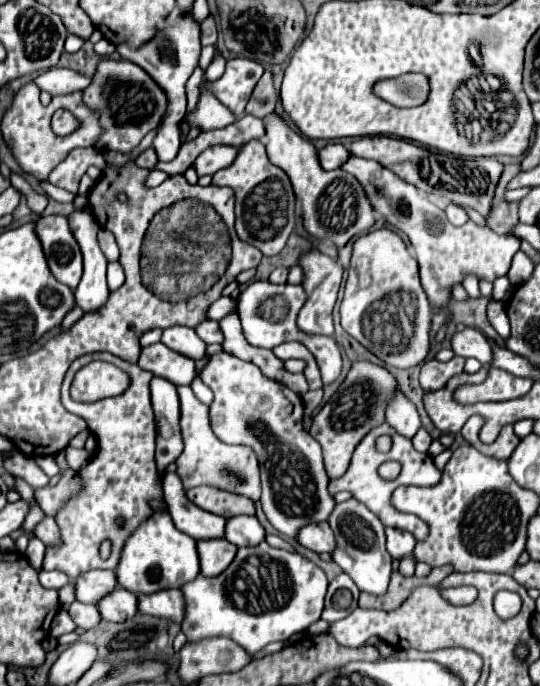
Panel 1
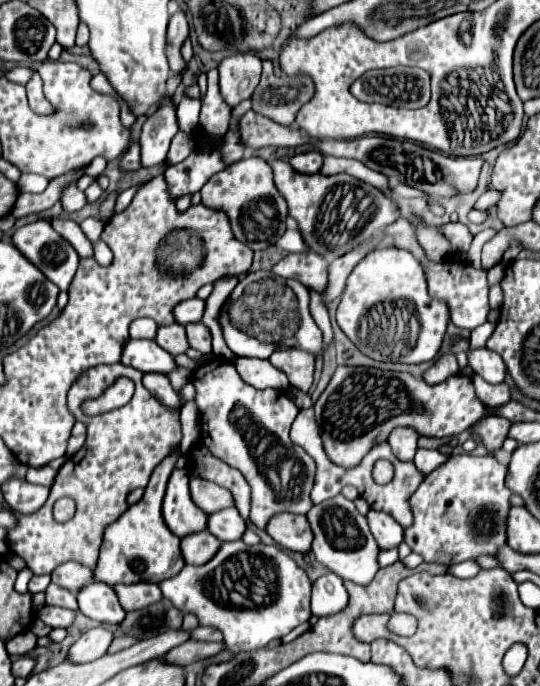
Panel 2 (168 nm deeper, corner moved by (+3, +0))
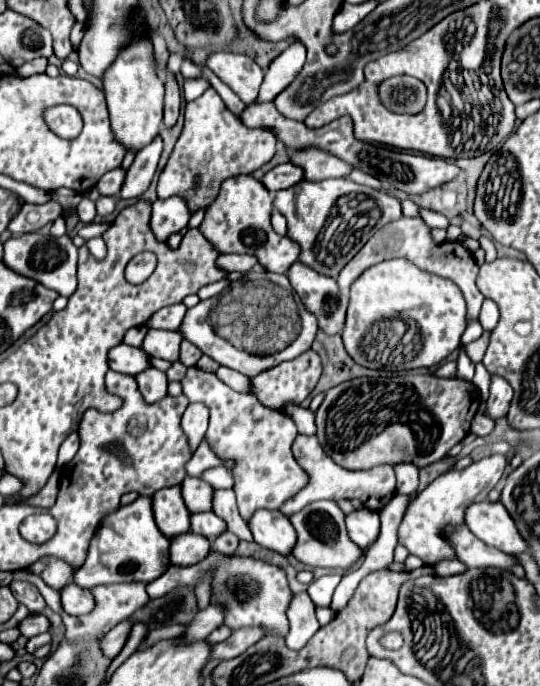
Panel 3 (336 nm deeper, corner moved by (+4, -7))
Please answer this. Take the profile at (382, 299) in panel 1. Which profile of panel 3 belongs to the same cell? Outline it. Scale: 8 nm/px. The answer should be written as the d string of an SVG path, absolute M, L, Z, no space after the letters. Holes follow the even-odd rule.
M387 259L383 263L377 263L373 267L369 267L353 285L351 285L351 293L349 293L349 309L347 309L347 319L345 319L345 329L343 329L343 343L347 353L353 357L353 361L357 361L363 367L369 369L385 369L385 371L395 371L395 369L417 369L417 367L433 367L437 363L441 363L449 353L453 353L461 343L461 333L465 331L465 299L459 291L459 287L455 287L455 283L445 281L443 277L435 277L431 273L421 271L419 267L415 267L411 261L407 259Z

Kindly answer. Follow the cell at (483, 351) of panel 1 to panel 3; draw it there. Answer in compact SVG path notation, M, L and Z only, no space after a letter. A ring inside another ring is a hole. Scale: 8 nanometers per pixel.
M491 375L491 385L489 385L489 399L487 399L487 413L491 419L499 419L507 413L509 403L513 397L513 389L511 385L499 377L499 375Z

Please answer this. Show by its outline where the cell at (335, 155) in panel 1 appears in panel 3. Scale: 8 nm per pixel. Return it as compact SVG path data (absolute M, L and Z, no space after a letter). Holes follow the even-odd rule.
M283 163L283 165L277 165L273 167L265 177L263 177L263 185L275 193L279 189L287 189L299 181L305 179L305 173L301 167L293 165L293 163Z

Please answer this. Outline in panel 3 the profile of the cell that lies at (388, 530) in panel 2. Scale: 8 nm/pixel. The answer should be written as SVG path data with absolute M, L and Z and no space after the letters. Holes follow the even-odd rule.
M365 507L347 515L345 523L347 523L349 537L363 549L367 549L371 543L375 543L379 537L379 531L381 531L379 513L365 509Z

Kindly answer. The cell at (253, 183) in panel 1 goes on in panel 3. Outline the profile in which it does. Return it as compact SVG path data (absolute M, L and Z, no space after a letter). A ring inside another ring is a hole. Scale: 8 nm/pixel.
M253 175L229 177L223 181L219 197L207 207L205 219L199 225L201 233L221 251L221 253L247 253L255 255L259 263L273 273L285 273L299 257L301 249L289 237L281 237L271 227L271 209L273 197L263 183Z

